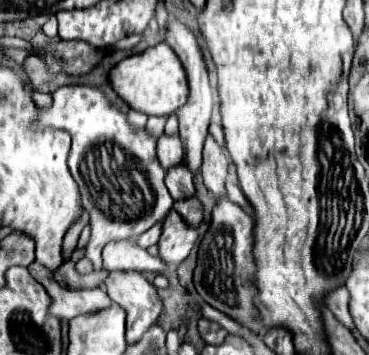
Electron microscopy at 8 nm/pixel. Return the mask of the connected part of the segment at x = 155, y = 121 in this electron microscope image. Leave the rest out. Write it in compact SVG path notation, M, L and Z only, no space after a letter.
M149 116L149 122L147 122L147 130L151 134L155 134L157 138L163 134L163 128L165 128L165 122L167 118L159 118L159 116Z

